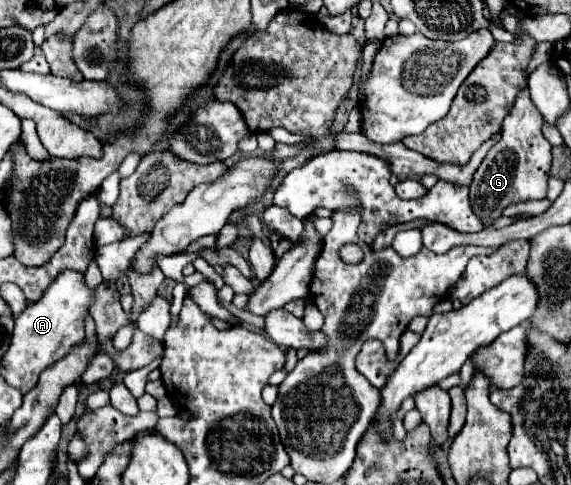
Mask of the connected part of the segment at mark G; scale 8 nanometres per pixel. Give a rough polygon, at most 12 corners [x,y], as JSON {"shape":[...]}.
{"shape":[[522,89],[470,185],[488,227],[546,197],[552,145]]}

